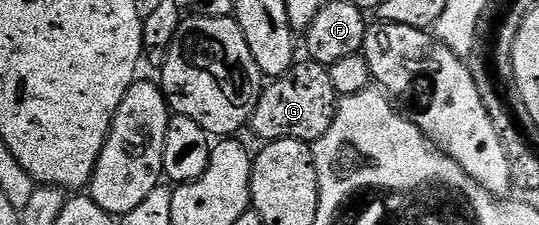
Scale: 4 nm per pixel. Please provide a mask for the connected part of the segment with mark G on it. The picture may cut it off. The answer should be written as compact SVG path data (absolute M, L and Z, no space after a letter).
M294 62L286 75L272 80L262 90L251 120L251 128L261 141L294 139L311 145L323 137L327 129L331 129L339 102L335 84L331 82L331 73L322 63L304 62Z

